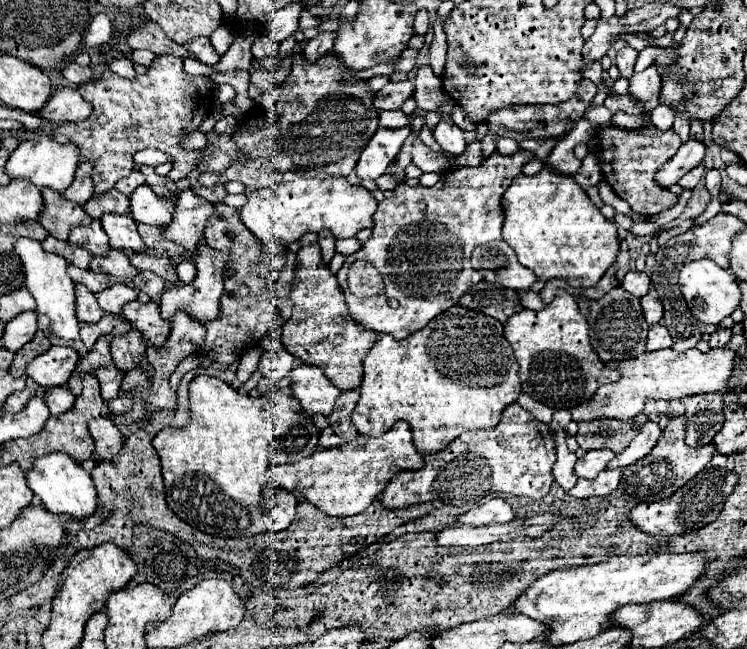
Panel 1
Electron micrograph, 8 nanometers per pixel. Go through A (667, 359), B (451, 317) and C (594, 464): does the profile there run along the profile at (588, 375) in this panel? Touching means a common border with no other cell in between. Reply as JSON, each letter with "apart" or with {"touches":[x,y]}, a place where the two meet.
{"A":{"touches":[596,389]},"B":{"touches":[514,356]},"C":"apart"}

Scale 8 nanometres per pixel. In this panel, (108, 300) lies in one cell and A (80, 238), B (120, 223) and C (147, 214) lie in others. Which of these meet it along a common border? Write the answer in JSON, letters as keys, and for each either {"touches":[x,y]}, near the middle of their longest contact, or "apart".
{"A":"apart","B":"apart","C":"apart"}

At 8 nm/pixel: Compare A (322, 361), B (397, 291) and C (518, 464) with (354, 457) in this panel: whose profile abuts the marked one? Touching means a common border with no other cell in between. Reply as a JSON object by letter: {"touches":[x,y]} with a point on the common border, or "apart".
{"A":"apart","B":"apart","C":{"touches":[401,471]}}

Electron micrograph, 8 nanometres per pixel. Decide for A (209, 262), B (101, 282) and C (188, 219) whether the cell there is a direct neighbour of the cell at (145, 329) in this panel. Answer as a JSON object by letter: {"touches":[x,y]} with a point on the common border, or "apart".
{"A":{"touches":[160,313]},"B":"apart","C":"apart"}

